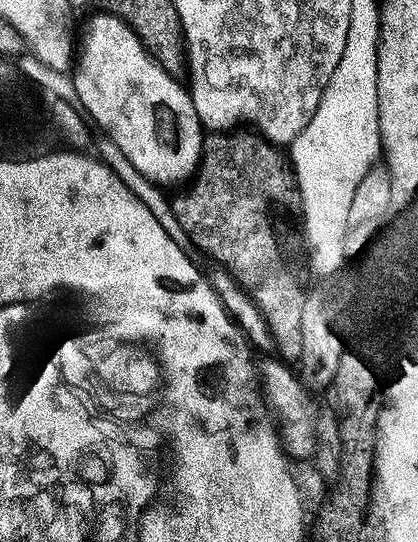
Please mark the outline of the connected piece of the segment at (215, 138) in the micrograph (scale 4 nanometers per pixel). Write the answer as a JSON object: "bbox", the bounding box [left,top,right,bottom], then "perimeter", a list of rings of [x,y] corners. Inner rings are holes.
{"bbox":[173,130,311,362],"perimeter":[[[249,130],[210,135],[204,141],[201,162],[195,173],[197,184],[188,185],[186,196],[174,198],[173,216],[186,238],[199,251],[206,252],[216,267],[228,270],[233,281],[255,302],[267,322],[269,339],[272,347],[277,347],[280,359],[297,362],[302,353],[302,313],[307,293],[305,271],[310,271],[311,261],[305,243],[305,215],[297,176],[290,157],[281,152],[284,151],[278,145],[270,144],[264,136]]]}

